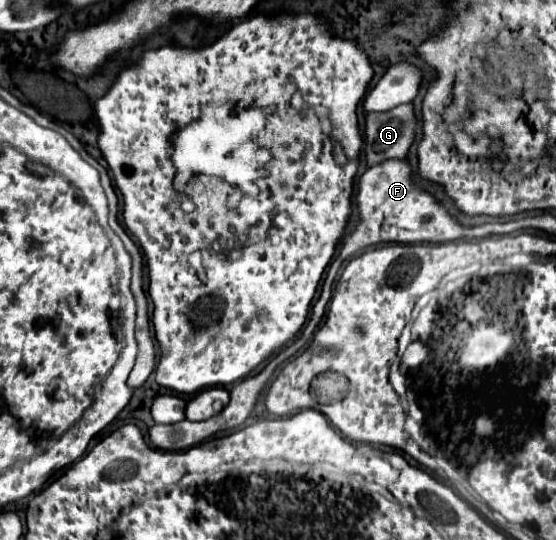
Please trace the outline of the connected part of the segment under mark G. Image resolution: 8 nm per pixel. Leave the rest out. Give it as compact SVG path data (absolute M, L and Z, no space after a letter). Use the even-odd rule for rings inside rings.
M403 104L381 114L369 114L365 126L363 154L367 164L379 164L387 158L405 158L415 142L417 116L413 104Z

